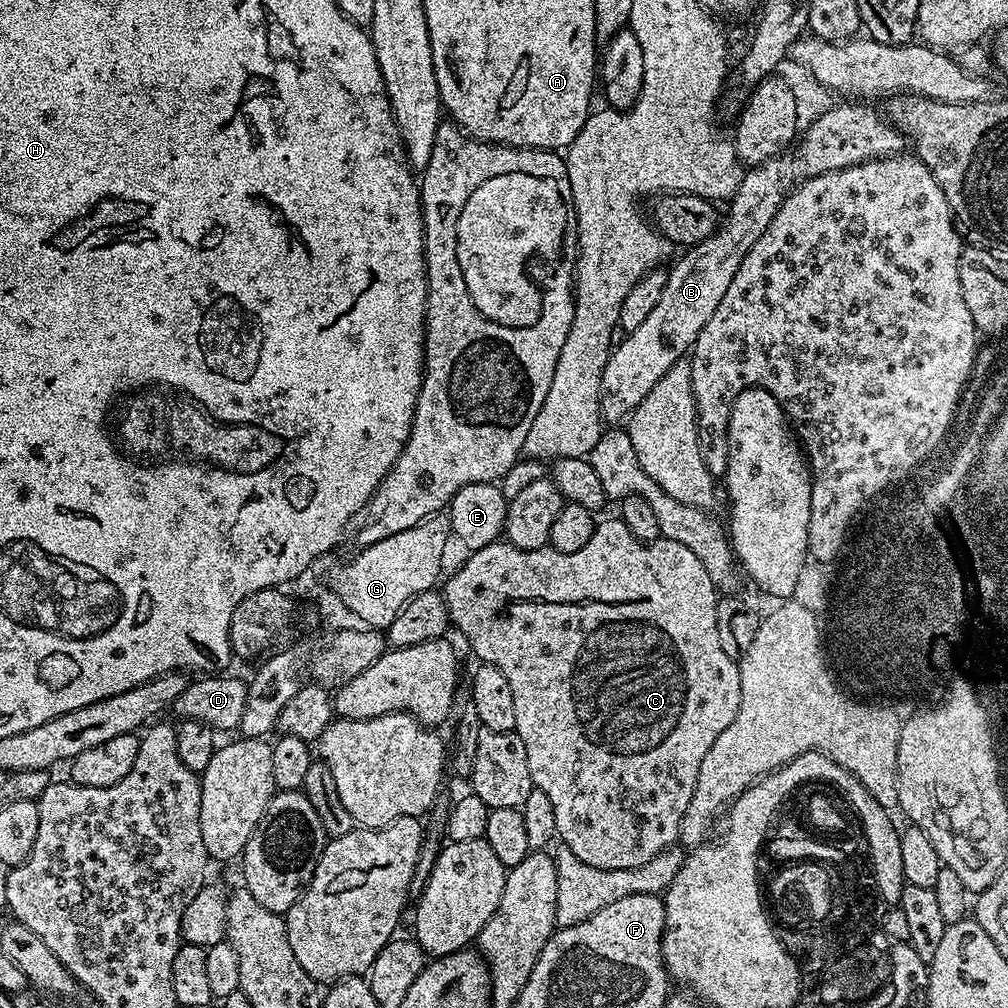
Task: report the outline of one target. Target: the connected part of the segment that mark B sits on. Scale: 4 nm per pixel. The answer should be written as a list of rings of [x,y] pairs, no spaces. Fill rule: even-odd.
[[[769,162],[741,175],[738,190],[727,201],[728,217],[725,220],[723,217],[722,226],[717,227],[710,238],[691,245],[685,251],[688,253],[678,257],[676,265],[667,269],[665,288],[654,310],[642,326],[627,333],[623,337],[625,340],[609,352],[600,383],[600,415],[605,425],[619,425],[633,415],[670,366],[691,353],[698,334],[702,334],[706,322],[710,322],[710,314],[718,310],[718,302],[722,302],[726,290],[730,290],[730,282],[734,282],[742,258],[746,258],[754,242],[766,234],[766,226],[770,226],[774,214],[778,214],[782,206],[786,187],[778,165]]]

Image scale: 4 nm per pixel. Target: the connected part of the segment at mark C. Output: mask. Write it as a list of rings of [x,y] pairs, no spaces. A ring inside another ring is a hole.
[[[618,518],[601,519],[596,525],[594,534],[590,534],[590,542],[586,542],[586,546],[582,546],[582,550],[574,550],[574,554],[562,554],[551,546],[545,546],[538,550],[522,550],[507,542],[495,542],[482,546],[468,557],[470,557],[469,560],[448,581],[446,581],[447,579],[443,581],[444,588],[442,584],[442,595],[448,607],[448,618],[454,628],[457,628],[468,639],[473,654],[477,656],[475,659],[479,663],[489,664],[502,670],[506,682],[510,682],[510,690],[514,690],[514,722],[516,723],[514,731],[522,738],[522,742],[526,746],[526,763],[530,765],[532,787],[542,790],[542,794],[546,794],[546,798],[550,798],[550,803],[554,806],[554,822],[559,843],[571,850],[578,858],[582,858],[582,862],[586,862],[586,866],[598,866],[598,870],[626,870],[634,866],[642,866],[642,862],[650,862],[654,858],[654,854],[658,854],[663,848],[673,847],[677,843],[682,814],[686,814],[686,806],[690,806],[690,798],[694,798],[694,790],[698,786],[698,770],[702,770],[702,758],[706,758],[710,746],[714,746],[714,742],[718,739],[718,734],[722,734],[722,730],[726,730],[726,726],[730,726],[730,722],[734,722],[734,714],[738,714],[738,702],[742,698],[740,665],[730,658],[730,654],[726,654],[726,650],[722,650],[719,642],[718,618],[716,617],[718,593],[711,584],[701,559],[689,547],[680,542],[661,538],[653,540],[650,544],[644,544],[638,538],[634,538],[634,534],[630,534],[630,530],[626,530],[626,526]]]

